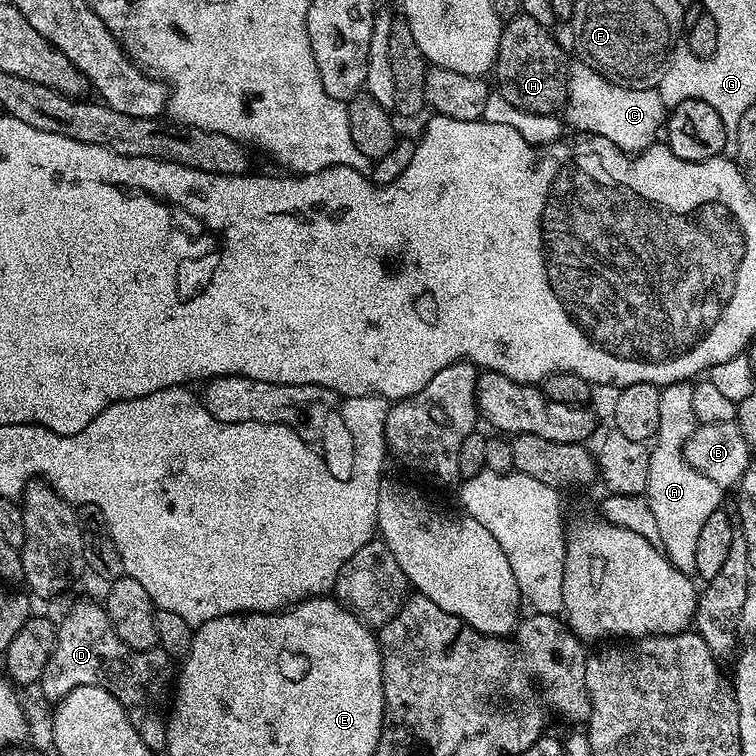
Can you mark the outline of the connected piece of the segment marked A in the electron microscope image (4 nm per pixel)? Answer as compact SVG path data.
M684 382L666 384L660 388L662 418L650 448L646 491L650 510L654 510L654 522L658 522L659 547L675 568L689 574L696 571L695 547L702 524L722 504L719 486L684 460L684 444L698 427L691 396L692 388Z

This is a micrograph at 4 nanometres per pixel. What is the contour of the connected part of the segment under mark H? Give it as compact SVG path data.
M518 15L501 27L494 77L500 83L498 95L510 106L539 116L555 116L568 102L568 70L570 59L564 48L534 18Z

